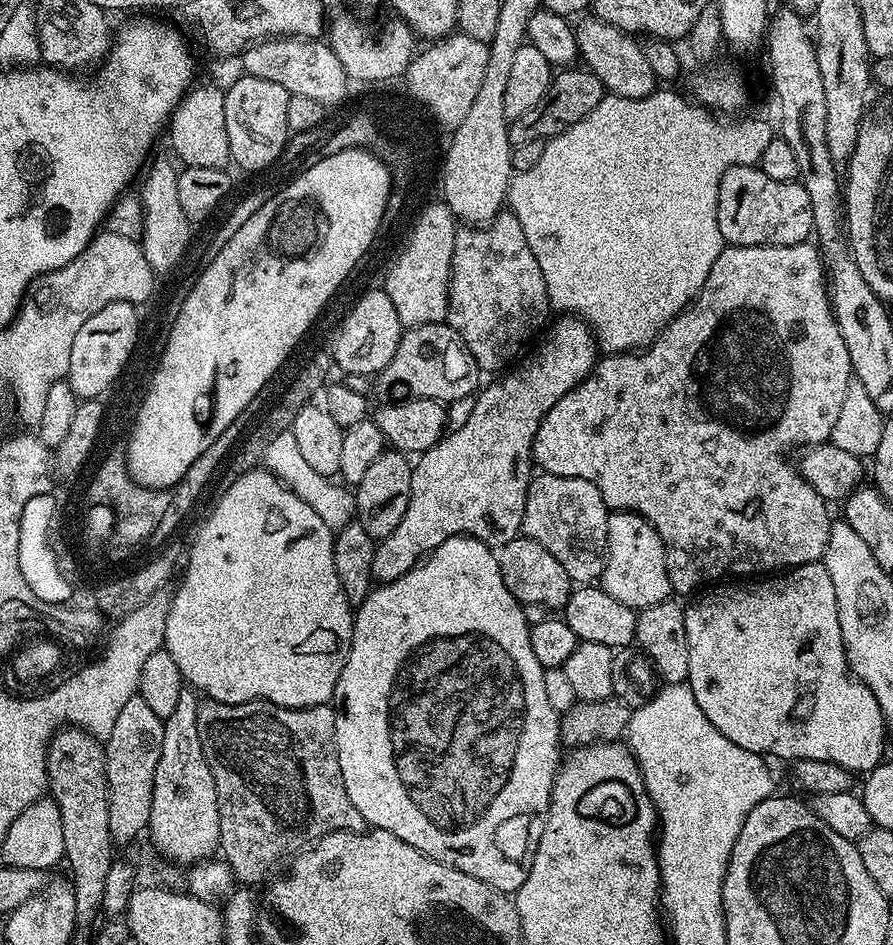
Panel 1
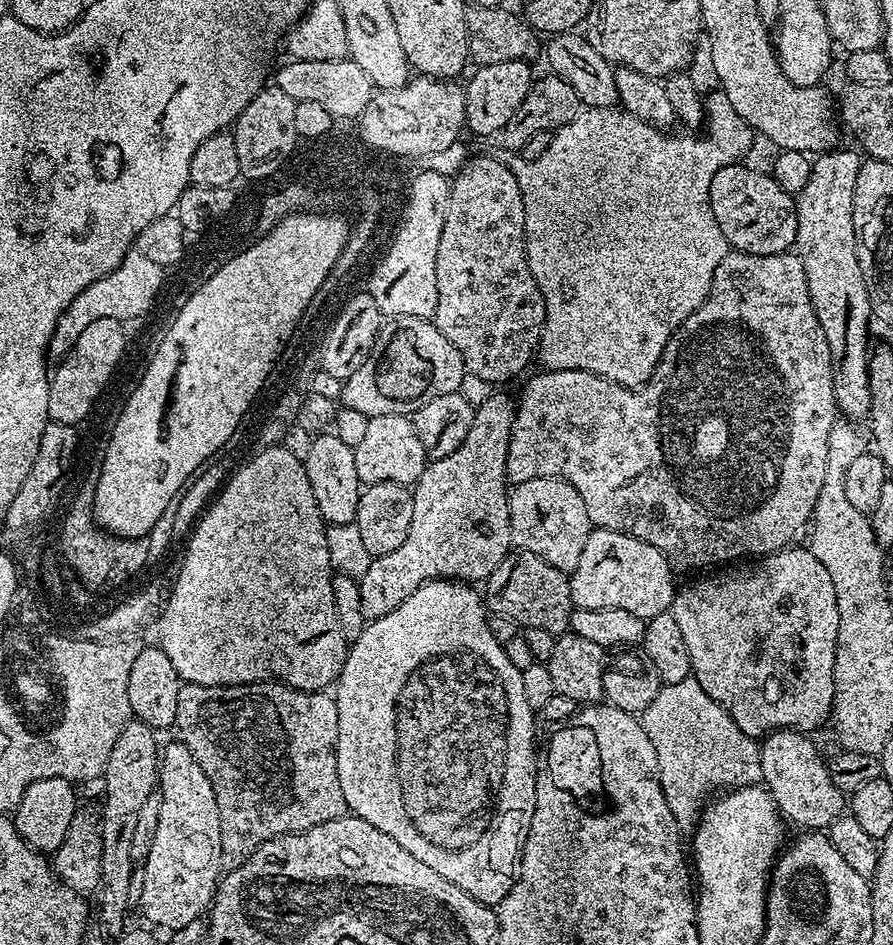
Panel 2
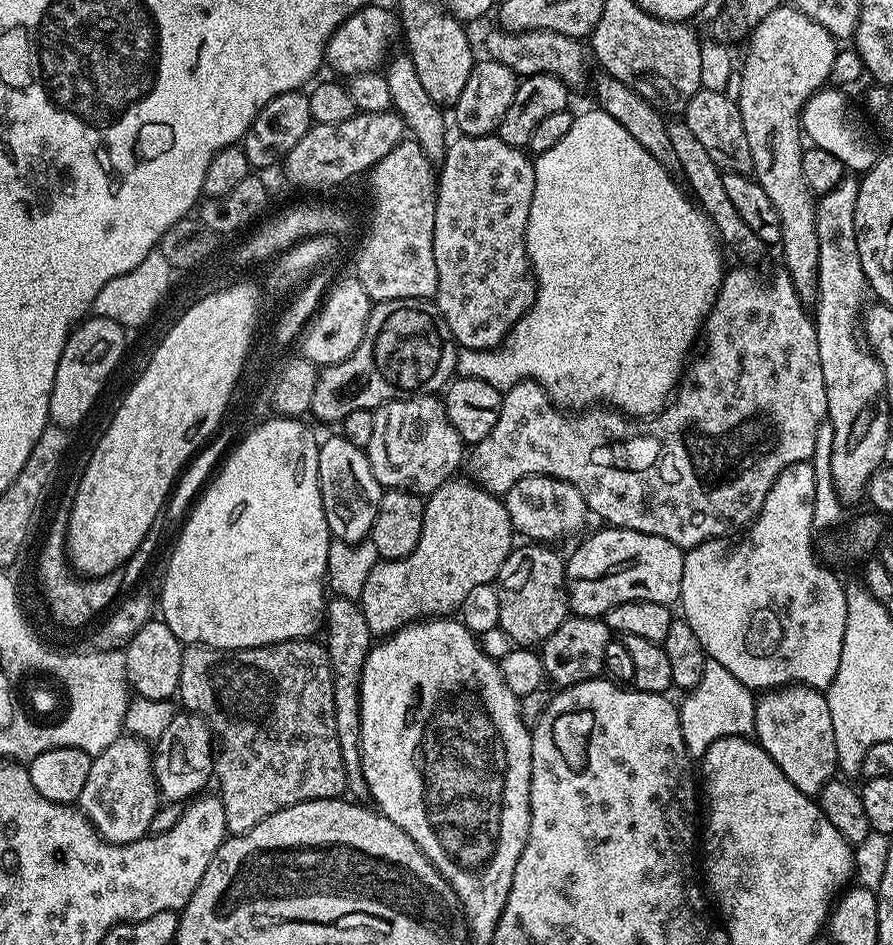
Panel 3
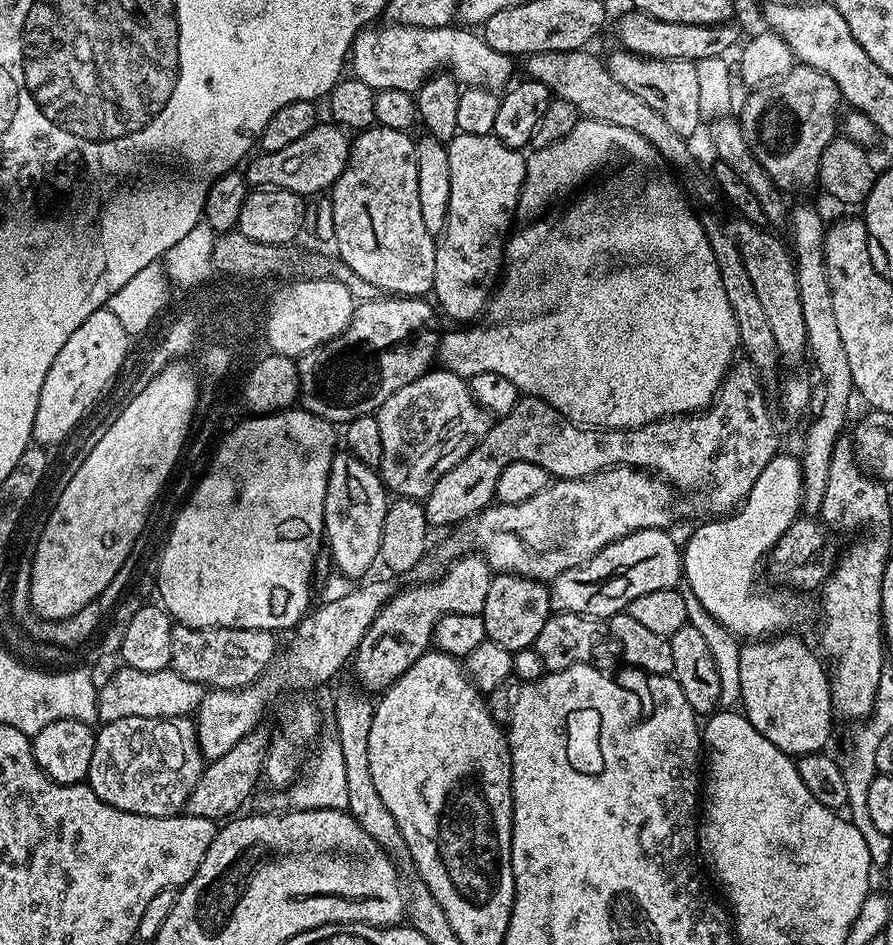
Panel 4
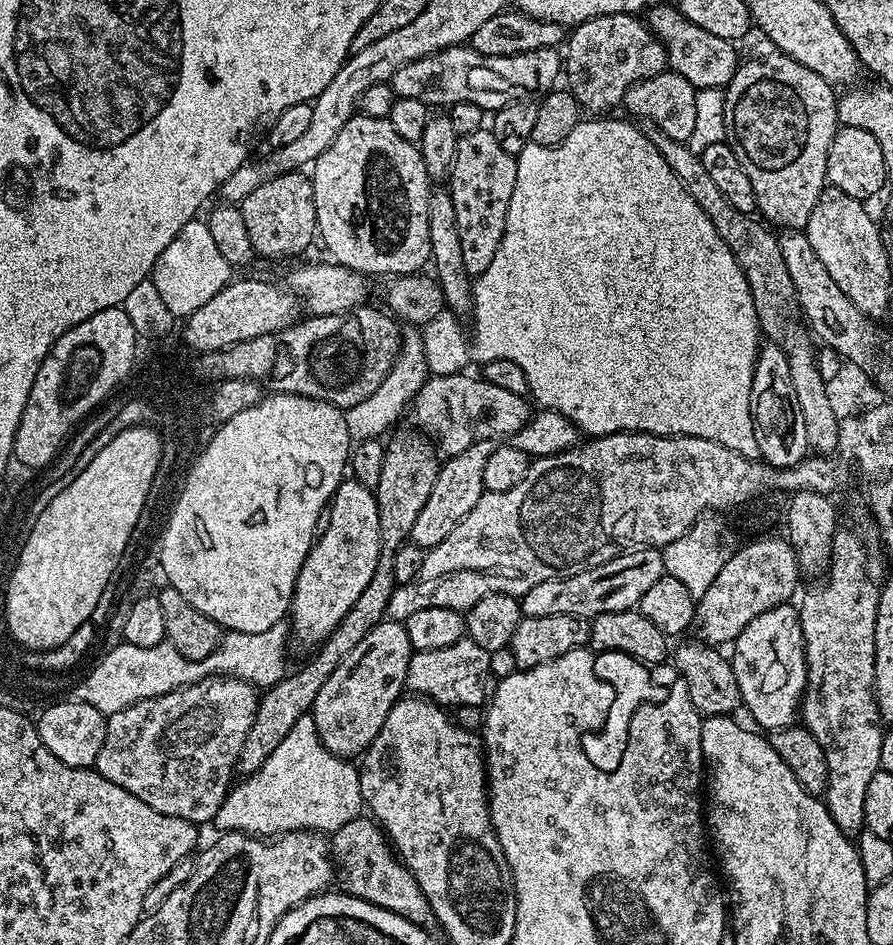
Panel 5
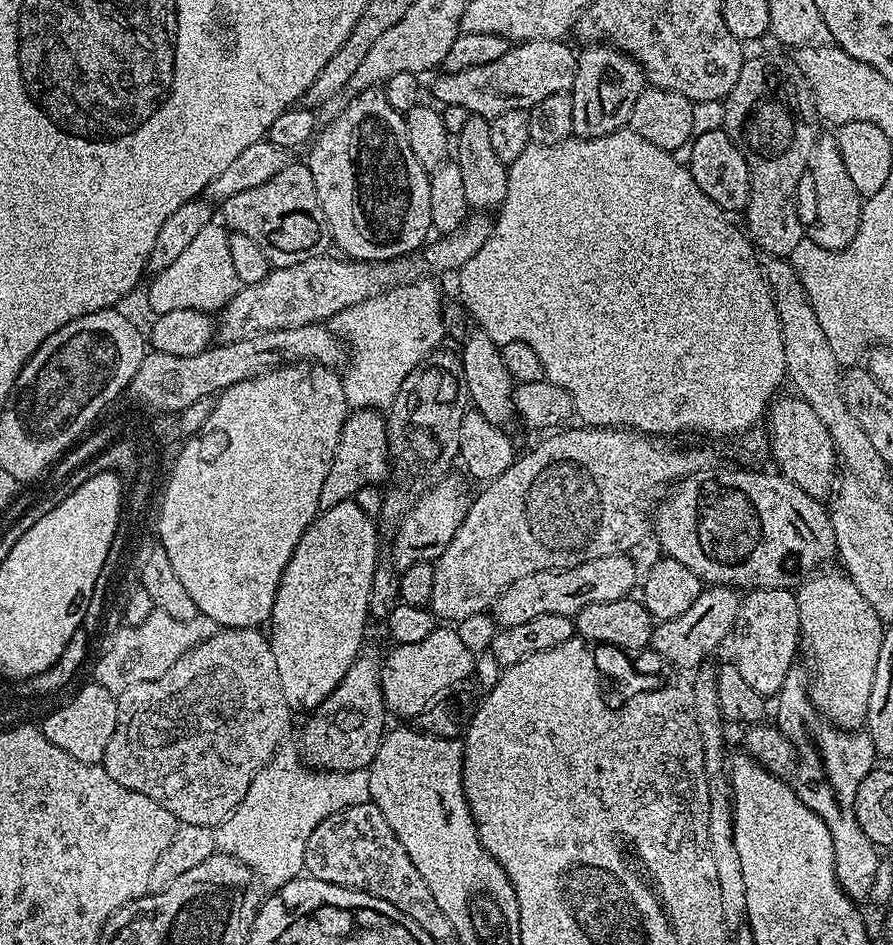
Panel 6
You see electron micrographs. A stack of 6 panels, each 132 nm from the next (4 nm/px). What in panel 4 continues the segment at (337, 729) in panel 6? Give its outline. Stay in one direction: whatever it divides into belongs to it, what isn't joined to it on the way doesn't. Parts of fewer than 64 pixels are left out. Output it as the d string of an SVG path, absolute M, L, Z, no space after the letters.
M461 555L443 569L439 578L431 582L416 582L413 588L404 588L381 608L370 630L356 647L354 665L359 687L369 694L383 693L384 689L398 679L433 643L432 631L443 616L470 614L479 616L486 606L486 593L494 575L483 555Z

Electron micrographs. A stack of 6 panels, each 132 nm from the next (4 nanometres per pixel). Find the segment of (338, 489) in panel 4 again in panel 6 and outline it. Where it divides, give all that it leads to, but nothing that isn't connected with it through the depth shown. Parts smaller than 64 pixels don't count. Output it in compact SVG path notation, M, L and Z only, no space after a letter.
M355 499L343 500L338 502L338 506L323 509L304 531L298 546L294 546L294 554L280 579L270 617L274 666L278 666L282 695L293 710L316 709L339 686L346 676L346 670L350 670L365 647L364 627L370 624L370 582L378 563L376 523L373 517L362 514Z

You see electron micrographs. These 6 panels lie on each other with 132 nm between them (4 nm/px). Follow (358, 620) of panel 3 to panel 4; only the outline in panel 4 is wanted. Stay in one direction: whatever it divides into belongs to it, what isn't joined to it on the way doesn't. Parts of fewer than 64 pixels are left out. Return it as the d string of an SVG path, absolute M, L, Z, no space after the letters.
M359 687L344 688L335 693L334 713L336 712L336 729L334 735L338 746L342 746L342 759L346 766L346 787L348 794L349 812L386 850L388 857L396 863L397 869L401 873L407 874L413 871L410 850L406 846L406 838L402 838L402 830L398 830L398 822L394 822L394 814L390 814L390 809L386 807L386 802L382 802L382 797L374 787L374 777L370 775L370 722L374 711L374 700L369 693Z

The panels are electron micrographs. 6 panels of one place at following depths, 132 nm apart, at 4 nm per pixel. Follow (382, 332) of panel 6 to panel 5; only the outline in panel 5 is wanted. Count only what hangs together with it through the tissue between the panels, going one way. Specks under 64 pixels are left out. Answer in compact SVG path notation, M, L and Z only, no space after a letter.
M419 335L403 337L400 345L400 355L394 362L394 366L390 370L390 374L382 382L382 386L378 386L378 390L374 394L370 394L370 398L366 398L366 402L358 402L358 406L347 409L344 417L346 418L346 430L349 437L356 442L376 442L381 438L380 435L399 418L400 415L405 415L406 409L411 405L413 398L418 394L418 390L424 384L424 381L429 379L430 373L426 362L424 361L424 342Z

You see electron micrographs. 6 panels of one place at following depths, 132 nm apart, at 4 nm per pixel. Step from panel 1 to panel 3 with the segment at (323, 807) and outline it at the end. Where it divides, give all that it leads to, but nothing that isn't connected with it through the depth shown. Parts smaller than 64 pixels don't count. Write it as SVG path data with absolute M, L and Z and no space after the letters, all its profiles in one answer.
M305 638L303 640L287 640L277 644L269 644L266 648L239 648L227 652L225 648L208 648L204 644L194 644L184 648L182 654L182 674L178 700L181 700L187 711L195 712L212 730L218 747L214 752L214 780L220 783L218 795L224 804L226 826L229 833L235 834L250 830L250 826L258 826L262 818L282 810L286 806L294 806L298 802L307 800L335 800L343 797L346 792L348 779L342 762L342 750L338 746L338 730L334 726L334 682L332 681L332 667L328 657L328 649L319 639Z

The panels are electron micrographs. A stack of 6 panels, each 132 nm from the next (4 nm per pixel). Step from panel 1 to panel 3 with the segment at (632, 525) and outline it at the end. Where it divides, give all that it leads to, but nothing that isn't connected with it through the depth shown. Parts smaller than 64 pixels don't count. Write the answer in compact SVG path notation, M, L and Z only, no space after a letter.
M604 526L601 532L588 536L566 560L568 573L568 607L577 616L603 617L614 606L631 600L649 600L675 605L682 590L682 566L684 552L677 544L666 538L658 538L650 534L642 534L629 528Z

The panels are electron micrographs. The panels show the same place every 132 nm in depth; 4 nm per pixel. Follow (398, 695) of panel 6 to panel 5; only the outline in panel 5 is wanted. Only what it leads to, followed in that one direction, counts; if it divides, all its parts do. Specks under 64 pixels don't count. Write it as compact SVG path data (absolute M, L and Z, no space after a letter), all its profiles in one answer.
M463 638L444 646L442 649L422 649L413 651L410 658L410 670L406 670L405 689L421 698L427 698L441 706L459 706L469 704L481 707L486 700L484 675L488 672L490 653L482 650L478 642Z

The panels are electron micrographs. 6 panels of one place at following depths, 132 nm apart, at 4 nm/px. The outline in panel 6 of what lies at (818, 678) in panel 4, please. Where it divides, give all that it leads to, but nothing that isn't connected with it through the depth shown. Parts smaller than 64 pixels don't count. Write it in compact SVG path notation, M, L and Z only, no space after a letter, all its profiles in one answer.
M754 588L740 601L740 609L732 627L731 663L735 664L738 674L746 678L758 694L765 698L775 697L780 691L786 674L797 663L796 647L802 644L798 602L795 591L791 588Z

